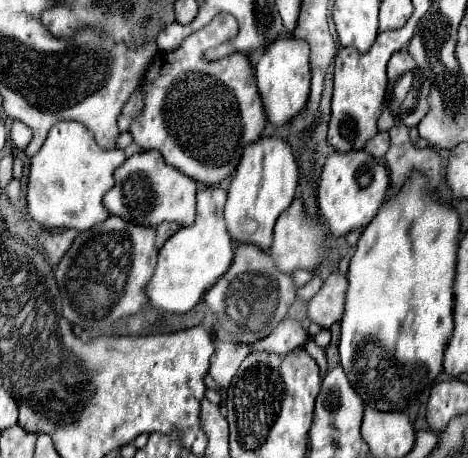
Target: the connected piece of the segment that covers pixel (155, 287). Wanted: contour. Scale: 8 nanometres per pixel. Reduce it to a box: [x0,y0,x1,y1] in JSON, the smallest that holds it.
[146,187,234,313]

